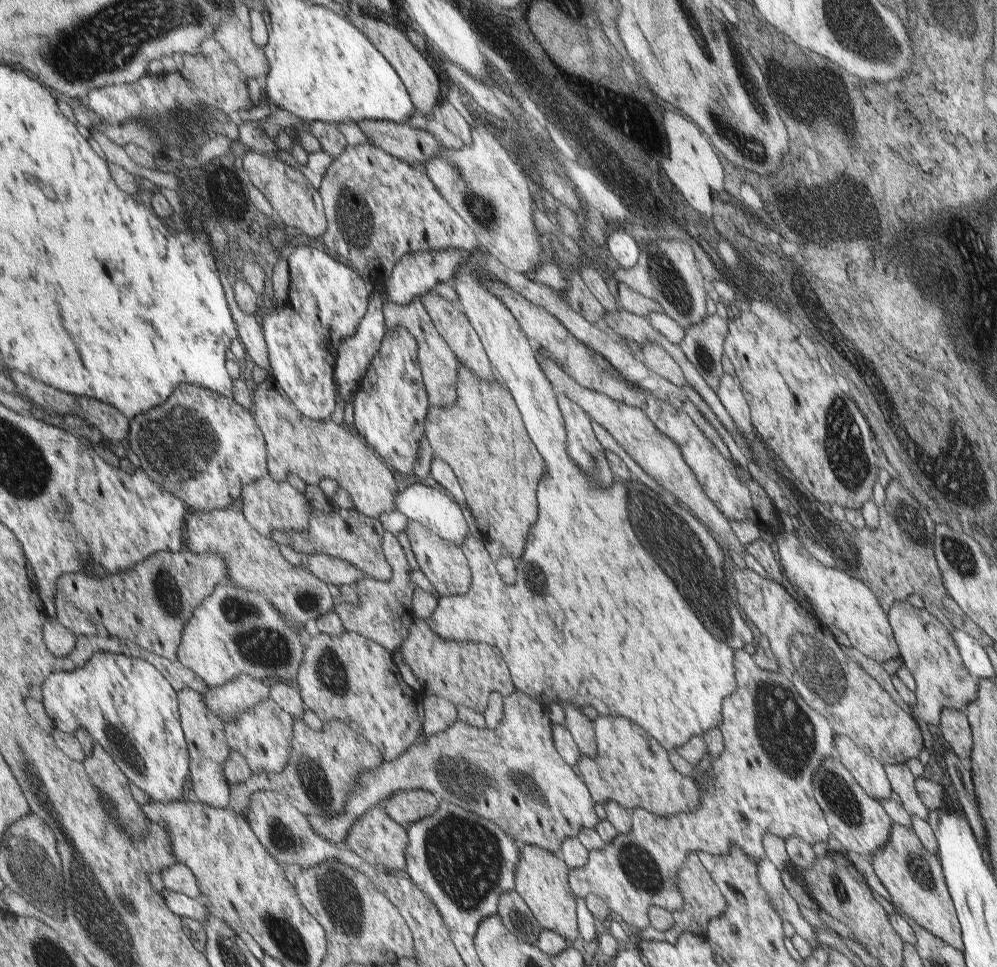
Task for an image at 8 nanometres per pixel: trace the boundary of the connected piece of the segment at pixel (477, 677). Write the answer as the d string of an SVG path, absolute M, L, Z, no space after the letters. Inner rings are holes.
M417 617L413 618L409 634L404 636L399 650L398 647L394 650L394 656L400 655L422 684L425 694L440 696L455 706L463 705L478 713L483 714L493 693L506 696L516 690L501 653L492 645L481 641L444 639L431 630L426 620Z

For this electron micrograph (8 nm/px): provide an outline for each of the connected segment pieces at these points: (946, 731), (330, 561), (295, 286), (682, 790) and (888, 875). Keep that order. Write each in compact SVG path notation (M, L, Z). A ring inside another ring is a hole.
M950 708L944 710L939 727L950 749L952 748L962 761L970 760L974 737L964 711Z
M326 553L303 554L302 560L302 564L312 569L316 577L320 576L326 583L333 585L346 584L356 589L361 579L366 577L354 564Z
M298 246L287 254L290 270L290 298L284 306L274 306L275 311L263 320L263 330L267 339L273 375L277 383L290 396L298 409L316 421L328 421L336 410L335 369L343 344L355 336L366 315L368 292L358 270L342 264L330 256L330 252Z
M610 716L610 732L620 732L620 738L624 738L624 746L628 746L628 750L632 748L632 752L628 752L628 754L634 754L634 774L630 774L630 778L624 778L624 782L620 782L618 780L618 784L610 784L608 780L604 780L604 776L602 776L602 768L598 767L598 755L596 757L588 757L588 756L581 756L581 758L578 760L578 768L580 769L580 774L584 777L583 781L586 782L587 788L590 790L590 794L592 798L596 802L606 804L609 801L615 801L617 804L620 804L623 806L623 808L628 808L629 810L634 810L634 808L642 808L645 809L647 812L654 813L656 816L664 816L667 815L679 815L680 812L686 812L693 811L697 804L699 803L699 782L696 780L696 778L692 777L686 777L683 776L682 773L678 772L676 768L674 768L672 761L670 760L670 756L668 754L668 751L663 748L662 745L659 744L658 741L655 740L654 737L651 736L650 733L647 732L646 729L641 728L639 725L636 725L635 723L632 723L630 720L627 720L625 717L622 716Z
M896 824L892 832L894 837L892 844L888 844L888 847L884 847L883 851L878 852L871 859L873 862L872 867L874 867L878 878L890 893L891 903L896 910L904 912L904 916L909 916L926 931L950 944L954 949L963 951L963 926L960 925L955 900L950 896L952 908L954 908L954 914L950 914L952 910L946 910L948 908L946 902L940 902L940 896L936 892L936 884L934 884L928 862L920 854L916 854L914 850L908 848L906 838L919 838L915 831L914 836L910 836L910 834L912 834L910 828ZM952 916L956 916L956 918L952 918Z

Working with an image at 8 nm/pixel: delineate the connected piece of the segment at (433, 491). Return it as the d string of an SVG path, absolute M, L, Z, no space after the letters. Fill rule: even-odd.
M417 482L412 486L406 486L404 490L398 490L395 494L395 510L406 515L408 519L422 524L439 538L460 544L463 548L463 541L470 529L464 519L461 507L448 494L440 492L438 488L430 486L429 483L419 484Z

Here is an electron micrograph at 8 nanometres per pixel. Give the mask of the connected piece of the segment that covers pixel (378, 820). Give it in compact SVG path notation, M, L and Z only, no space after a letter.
M384 804L368 808L356 822L348 835L346 844L350 846L368 865L380 866L386 871L404 871L407 868L406 851L409 836L390 814L385 812Z

